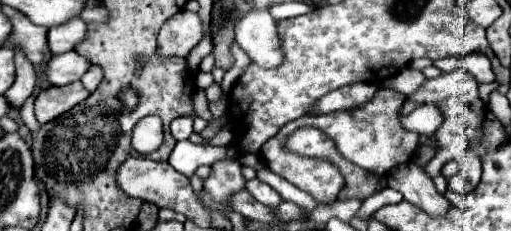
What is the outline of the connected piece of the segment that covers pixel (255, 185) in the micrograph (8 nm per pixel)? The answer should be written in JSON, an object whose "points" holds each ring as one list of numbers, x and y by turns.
{"points":[[257,178,247,180,247,182,245,182,245,190,249,190,255,200,259,200,261,204,265,204,265,206,269,206,269,208,277,208,277,206,283,202,281,196,279,196,269,184,265,184,265,182,257,180]]}

